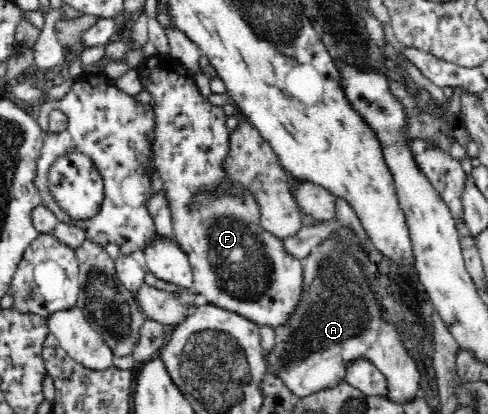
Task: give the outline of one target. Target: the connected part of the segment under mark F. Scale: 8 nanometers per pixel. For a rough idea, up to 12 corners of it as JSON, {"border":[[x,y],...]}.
{"border":[[170,54],[150,173],[204,303],[276,328],[303,264],[225,167],[222,106]]}

